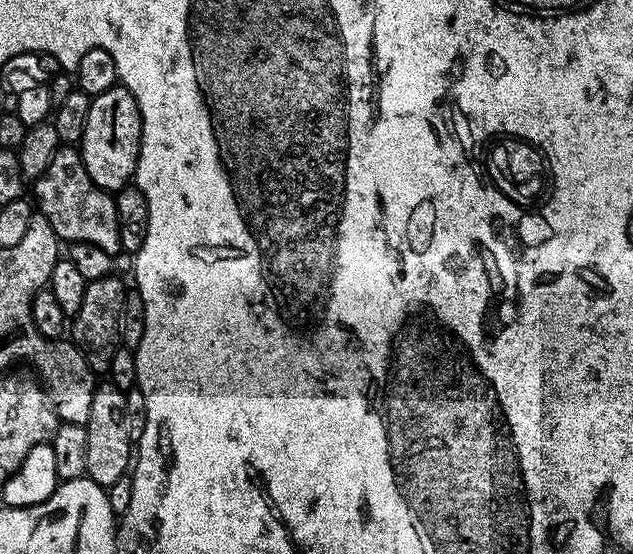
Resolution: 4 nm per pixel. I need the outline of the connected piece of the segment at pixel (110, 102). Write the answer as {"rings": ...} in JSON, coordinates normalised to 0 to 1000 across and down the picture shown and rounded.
{"rings":[[[185,150],[172,164],[144,177],[131,251],[122,267],[131,278],[134,309],[141,309],[141,323],[147,323],[153,338],[180,352],[209,332],[220,285],[224,235],[223,200],[216,193],[216,179],[210,179],[207,166],[193,153]]]}

